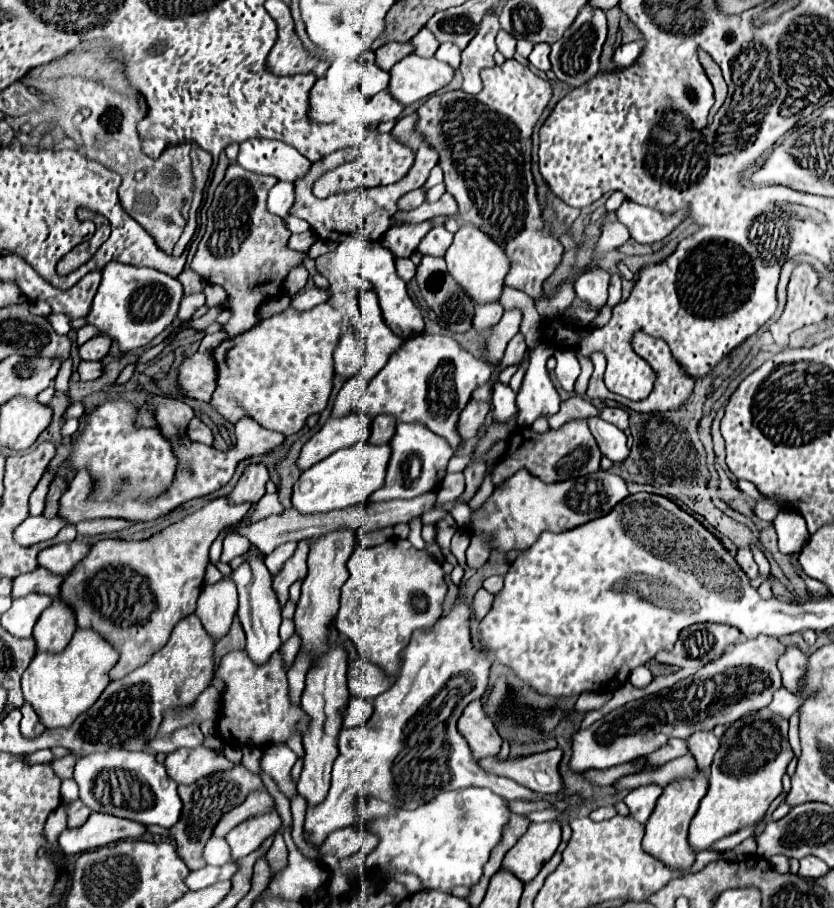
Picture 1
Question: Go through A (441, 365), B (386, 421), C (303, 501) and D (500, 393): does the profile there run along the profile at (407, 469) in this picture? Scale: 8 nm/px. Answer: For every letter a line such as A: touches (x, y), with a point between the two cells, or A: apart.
A: touches (430, 431)
B: touches (395, 432)
C: touches (385, 475)
D: apart

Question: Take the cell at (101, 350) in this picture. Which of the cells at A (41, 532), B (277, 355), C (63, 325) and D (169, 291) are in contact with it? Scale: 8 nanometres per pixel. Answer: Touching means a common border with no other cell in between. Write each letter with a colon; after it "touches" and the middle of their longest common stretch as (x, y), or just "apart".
A: apart
B: apart
C: apart
D: touches (107, 335)

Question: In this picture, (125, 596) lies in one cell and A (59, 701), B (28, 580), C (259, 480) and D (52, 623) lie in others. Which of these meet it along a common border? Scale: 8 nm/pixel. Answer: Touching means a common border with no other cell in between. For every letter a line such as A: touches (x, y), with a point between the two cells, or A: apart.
A: touches (109, 643)
B: touches (61, 586)
C: touches (237, 503)
D: touches (71, 609)

